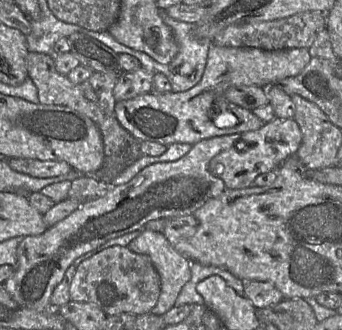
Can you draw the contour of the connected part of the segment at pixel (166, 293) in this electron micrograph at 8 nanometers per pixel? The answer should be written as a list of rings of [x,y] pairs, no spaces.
[[[143,230],[127,248],[150,257],[161,281],[158,301],[150,313],[165,314],[174,306],[181,289],[191,278],[191,261],[177,252],[163,233],[152,230]]]

